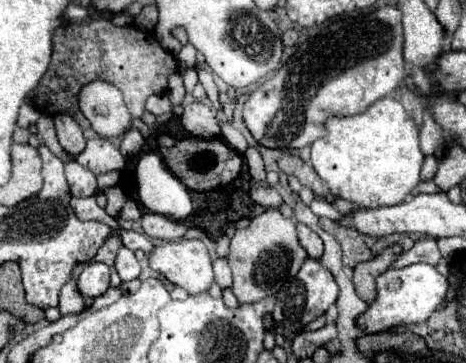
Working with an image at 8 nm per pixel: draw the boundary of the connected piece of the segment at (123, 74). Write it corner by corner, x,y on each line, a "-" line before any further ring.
93,19
89,23
65,23
53,35
53,57
47,73
37,85
37,91
29,93
35,109
43,115
55,117
61,113
71,115
83,129
87,129
87,119
79,115
77,95
81,87
89,81
105,79
113,83
123,95
133,117
145,111
145,101
149,95
159,95
167,91
167,77
177,71
175,57
165,51
159,41
133,25
117,27
107,19

